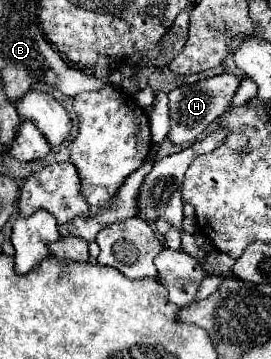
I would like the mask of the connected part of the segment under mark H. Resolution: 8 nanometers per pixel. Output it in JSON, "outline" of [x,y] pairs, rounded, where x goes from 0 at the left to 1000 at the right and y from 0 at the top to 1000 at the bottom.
{"outline":[[[815,206],[764,223],[742,223],[712,240],[661,240],[624,256],[624,323],[631,323],[631,362],[616,384],[638,401],[712,401],[749,379],[764,351],[793,340],[852,290],[852,273],[882,240],[882,217],[860,206]]]}

